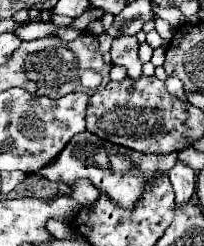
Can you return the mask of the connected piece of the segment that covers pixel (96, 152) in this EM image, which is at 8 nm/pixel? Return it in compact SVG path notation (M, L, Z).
M85 131L81 135L75 135L65 145L65 151L61 151L61 155L57 155L57 159L49 163L49 167L43 167L35 175L41 175L53 183L65 183L65 185L73 185L77 183L77 179L89 179L101 193L109 195L109 199L113 199L119 207L133 209L137 201L141 199L141 195L145 193L145 187L149 187L149 181L157 177L157 171L169 171L175 161L177 161L175 153L145 155L145 153L137 153L133 149L103 141L95 137L93 133Z

